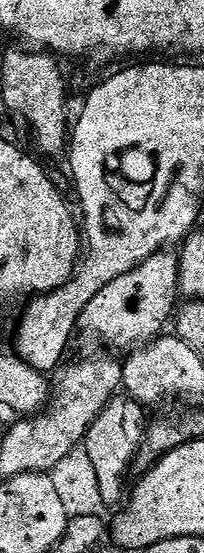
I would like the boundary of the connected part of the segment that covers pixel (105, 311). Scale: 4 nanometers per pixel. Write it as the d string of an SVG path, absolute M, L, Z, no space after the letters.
M171 250L154 252L127 272L106 281L96 292L99 293L83 305L78 327L111 348L131 350L142 346L156 339L166 329L163 328L166 324L168 327L176 311L175 299L181 296L178 255Z

